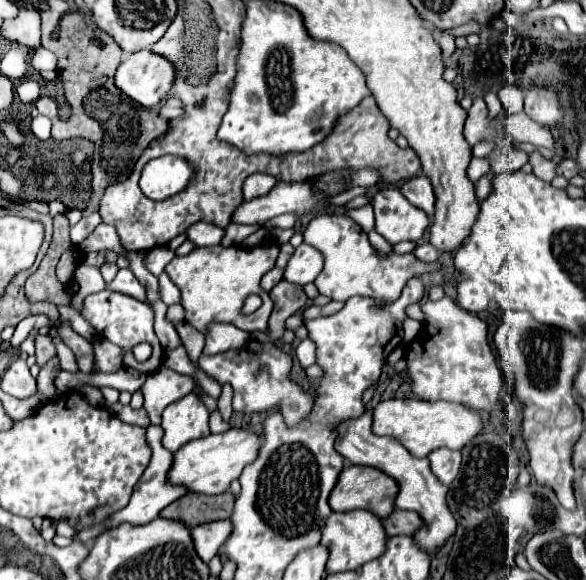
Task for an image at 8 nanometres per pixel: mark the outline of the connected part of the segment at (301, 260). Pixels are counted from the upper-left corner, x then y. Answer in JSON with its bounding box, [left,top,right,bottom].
[283,244,323,284]

